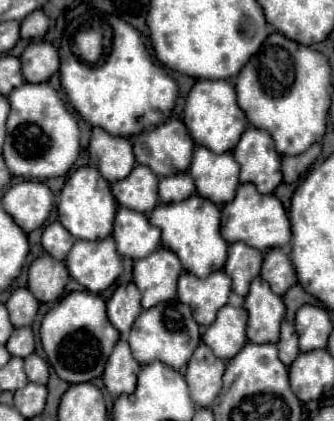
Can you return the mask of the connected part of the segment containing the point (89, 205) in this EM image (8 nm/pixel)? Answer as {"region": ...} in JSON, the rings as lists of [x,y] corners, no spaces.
{"region":[[[79,167],[75,173],[69,175],[65,181],[61,193],[59,193],[59,203],[57,203],[57,213],[61,225],[75,237],[75,239],[105,239],[113,231],[113,217],[115,217],[117,205],[111,195],[109,183],[101,177],[101,173],[95,167]]]}

